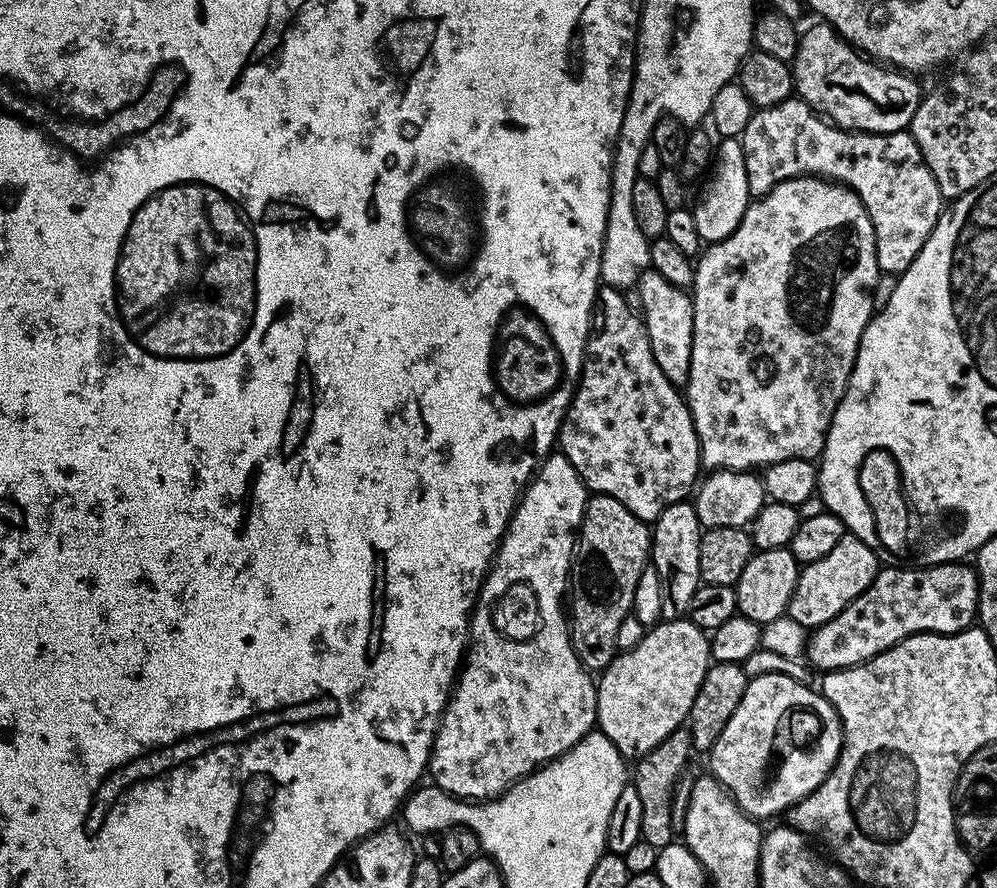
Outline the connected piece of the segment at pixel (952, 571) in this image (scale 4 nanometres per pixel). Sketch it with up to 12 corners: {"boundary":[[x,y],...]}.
{"boundary":[[968,562],[881,567],[809,635],[817,673],[873,660],[907,636],[973,627]]}

